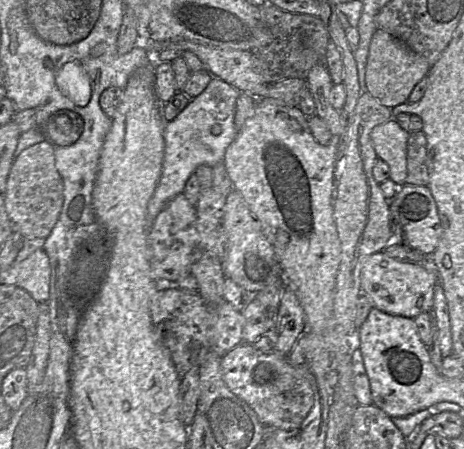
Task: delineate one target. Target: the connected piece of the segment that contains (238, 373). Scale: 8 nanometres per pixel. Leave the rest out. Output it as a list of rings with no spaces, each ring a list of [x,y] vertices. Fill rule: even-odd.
[[[241,343],[222,357],[221,371],[230,391],[256,412],[265,428],[298,429],[313,408],[314,392],[306,377],[298,376],[287,356],[262,353],[252,344]]]

